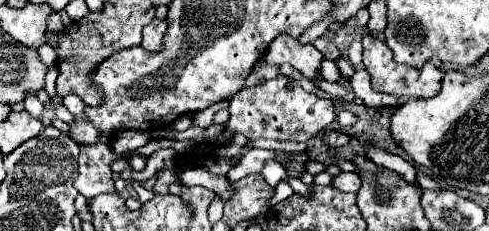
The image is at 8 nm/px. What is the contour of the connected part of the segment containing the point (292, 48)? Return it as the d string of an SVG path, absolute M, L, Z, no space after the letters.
M280 34L268 46L264 62L276 64L276 66L282 62L288 62L294 68L298 68L306 78L314 80L316 74L320 72L322 54L314 48L314 44L302 44L296 38L290 38L288 34Z

